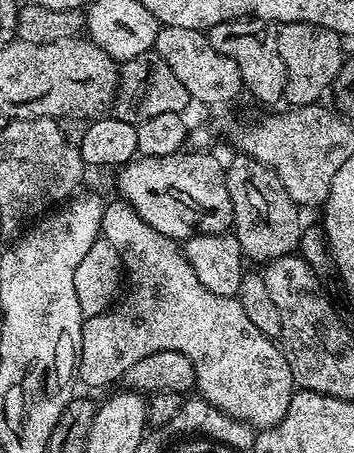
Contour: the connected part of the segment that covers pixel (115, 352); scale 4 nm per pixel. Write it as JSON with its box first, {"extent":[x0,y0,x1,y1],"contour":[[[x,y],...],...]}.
{"extent":[76,201,295,427],"contour":[[[110,201],[105,207],[101,233],[111,248],[119,252],[127,289],[120,301],[104,314],[82,321],[76,377],[80,381],[82,378],[89,386],[105,386],[116,378],[117,381],[124,379],[127,368],[131,368],[131,364],[139,364],[139,360],[143,360],[143,356],[151,356],[151,352],[183,352],[197,373],[195,390],[200,397],[251,427],[277,426],[295,393],[291,368],[280,345],[274,339],[263,336],[263,332],[251,324],[237,298],[224,298],[215,296],[215,292],[207,292],[185,259],[184,249],[174,239],[163,236],[163,232],[155,232],[155,228],[151,228],[151,224],[147,224],[129,202],[116,201]]]}

